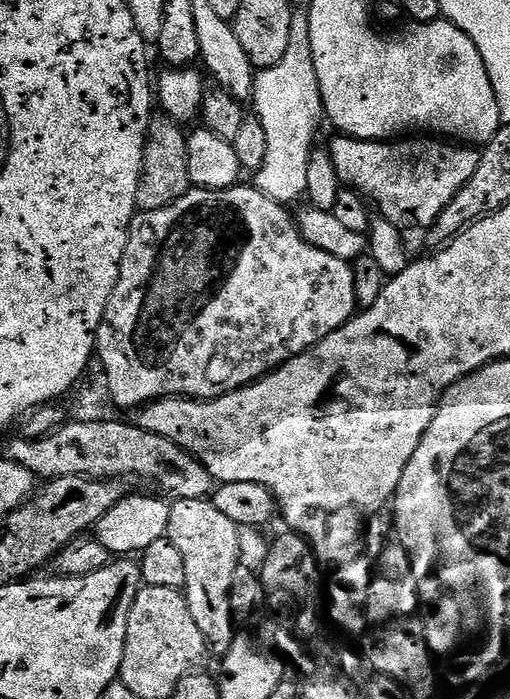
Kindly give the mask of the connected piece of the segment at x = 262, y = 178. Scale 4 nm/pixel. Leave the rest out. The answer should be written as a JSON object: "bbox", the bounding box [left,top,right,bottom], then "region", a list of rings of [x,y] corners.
{"bbox":[251,74,325,202],"region":[[[276,74],[257,75],[252,91],[251,103],[256,104],[254,114],[262,122],[262,130],[266,130],[266,156],[262,166],[255,173],[255,187],[260,188],[268,196],[289,202],[306,193],[306,162],[310,162],[310,154],[314,150],[312,144],[316,140],[316,131],[320,128],[320,119],[325,119],[324,100],[320,96],[318,78],[314,74],[308,76],[272,76]]]}

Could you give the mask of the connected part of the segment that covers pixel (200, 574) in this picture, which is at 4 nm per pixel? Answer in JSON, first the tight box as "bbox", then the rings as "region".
{"bbox":[166,495,240,658],"region":[[[181,495],[170,504],[170,522],[166,539],[174,542],[186,562],[186,586],[182,589],[188,599],[188,609],[202,630],[202,638],[208,643],[209,653],[222,658],[230,650],[234,635],[234,621],[230,610],[230,582],[234,582],[234,570],[240,565],[238,554],[238,526],[215,502],[199,496]]]}

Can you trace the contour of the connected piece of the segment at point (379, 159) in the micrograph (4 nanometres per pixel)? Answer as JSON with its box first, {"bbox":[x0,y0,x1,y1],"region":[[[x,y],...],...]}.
{"bbox":[330,134,480,226],"region":[[[336,134],[332,145],[330,145],[330,151],[334,158],[334,170],[338,170],[341,181],[347,187],[356,189],[361,196],[371,201],[379,215],[387,218],[390,223],[401,226],[407,226],[407,224],[431,226],[436,223],[442,210],[458,194],[458,190],[474,176],[474,170],[478,170],[480,152],[467,143],[449,142],[444,138],[404,139],[408,138],[360,140],[349,134]]]}

